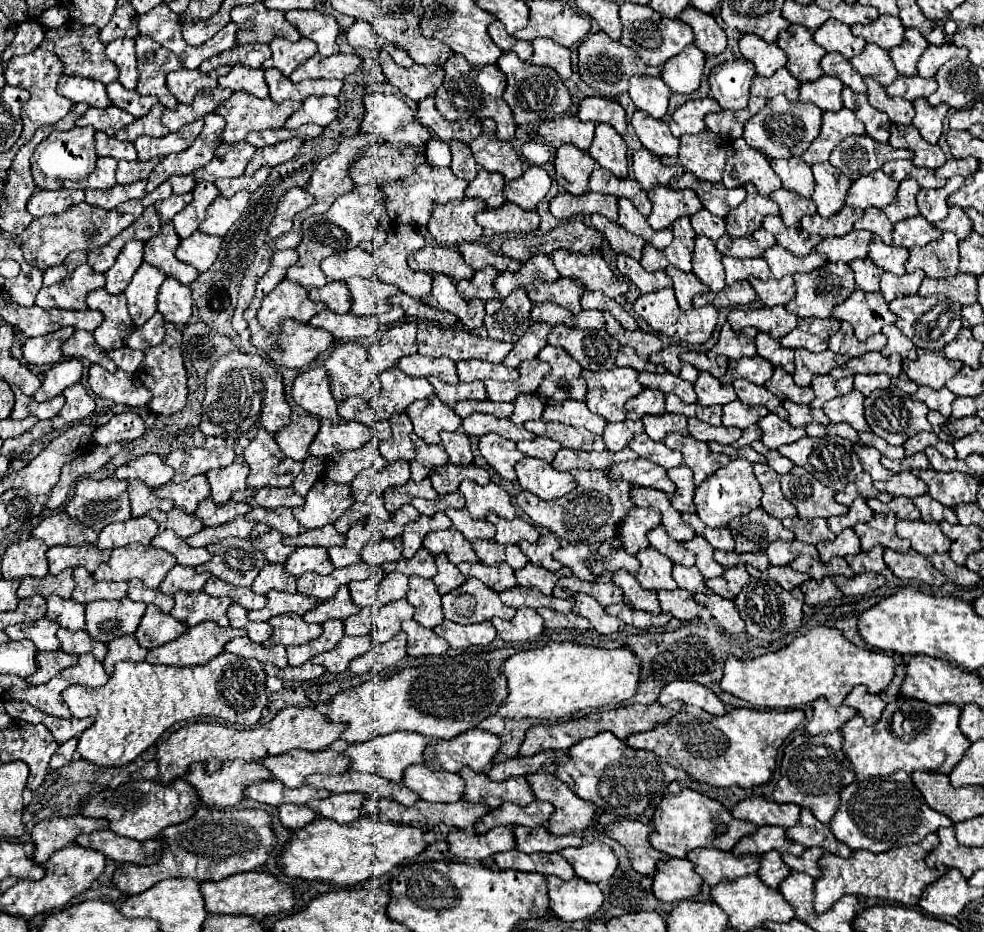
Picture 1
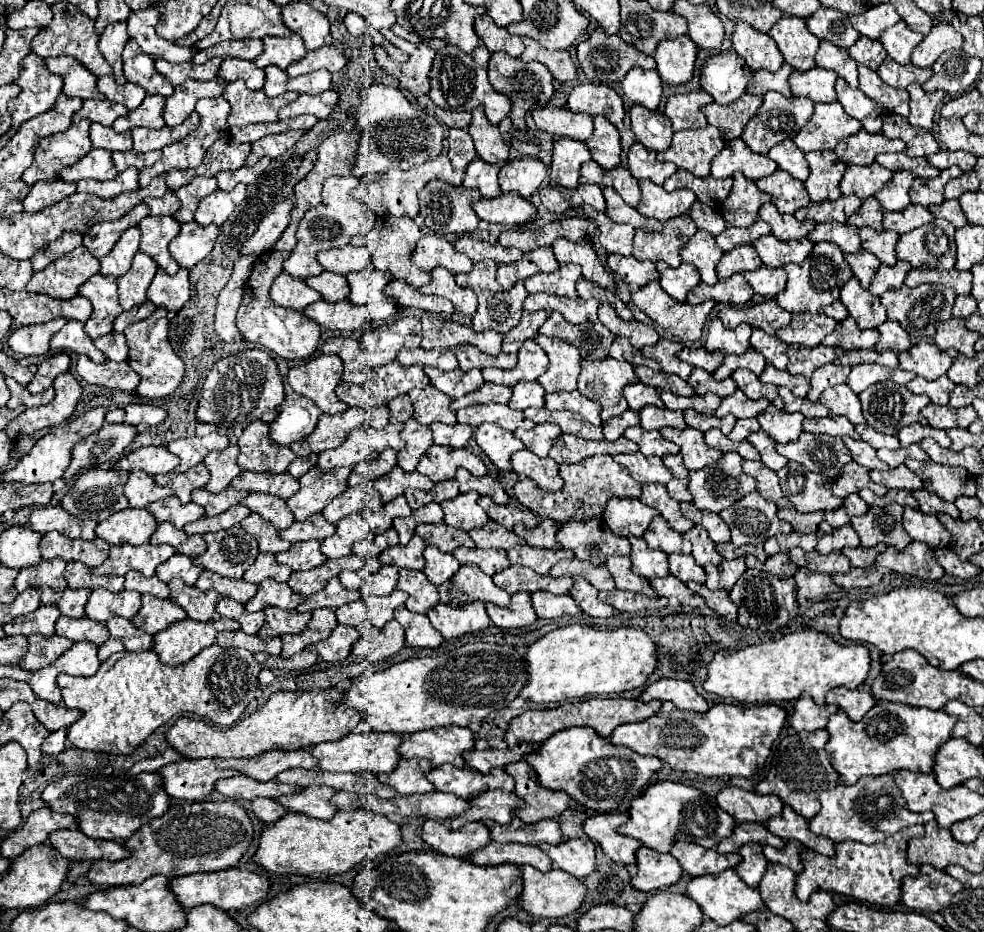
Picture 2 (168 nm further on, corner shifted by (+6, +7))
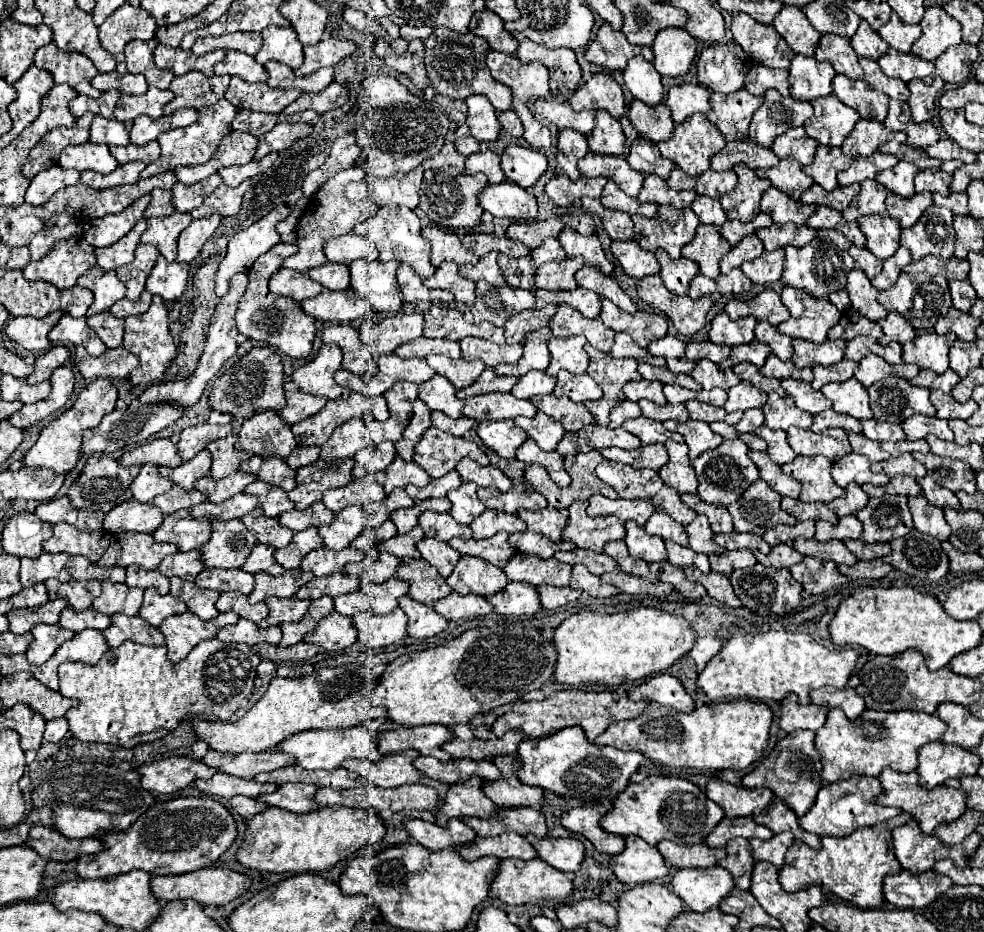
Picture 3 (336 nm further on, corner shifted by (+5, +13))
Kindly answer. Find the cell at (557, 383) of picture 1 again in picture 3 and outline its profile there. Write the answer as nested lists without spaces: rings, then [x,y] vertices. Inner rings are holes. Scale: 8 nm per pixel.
[[[570,336],[570,338],[550,338],[548,348],[552,354],[550,366],[546,374],[556,376],[560,370],[570,370],[574,374],[584,374],[588,368],[588,356],[584,352],[586,338],[584,336]]]

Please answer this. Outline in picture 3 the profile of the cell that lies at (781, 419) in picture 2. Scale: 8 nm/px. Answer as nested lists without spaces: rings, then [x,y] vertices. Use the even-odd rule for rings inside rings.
[[[776,392],[768,394],[768,402],[762,406],[766,426],[772,430],[788,430],[790,426],[798,426],[808,430],[812,426],[812,414],[796,408],[790,396],[778,396]]]

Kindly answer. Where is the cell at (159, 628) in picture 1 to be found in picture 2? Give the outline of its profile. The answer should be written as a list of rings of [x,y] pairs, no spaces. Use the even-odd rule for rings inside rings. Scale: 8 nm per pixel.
[[[143,594],[143,604],[141,604],[141,610],[135,614],[133,618],[133,624],[137,628],[141,628],[143,632],[147,634],[157,634],[161,630],[165,630],[169,624],[173,622],[179,622],[183,618],[187,618],[185,610],[179,608],[173,600],[159,600],[151,594]]]

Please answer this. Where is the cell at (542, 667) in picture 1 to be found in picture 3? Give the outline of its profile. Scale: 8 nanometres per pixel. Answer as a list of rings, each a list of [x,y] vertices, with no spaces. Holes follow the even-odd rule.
[[[636,608],[630,612],[620,614],[596,614],[596,612],[578,612],[570,618],[566,618],[552,636],[552,644],[556,648],[558,660],[554,666],[552,680],[564,686],[586,686],[586,684],[606,684],[608,688],[614,688],[622,682],[634,682],[644,680],[650,674],[660,674],[668,666],[672,666],[676,660],[680,660],[686,652],[692,650],[696,642],[696,634],[690,628],[690,624],[674,614],[656,610],[656,608]]]

